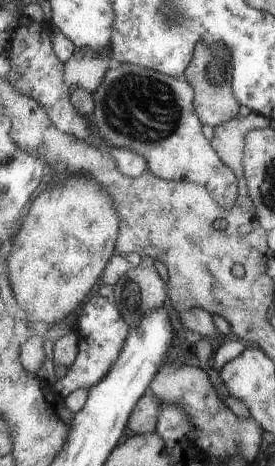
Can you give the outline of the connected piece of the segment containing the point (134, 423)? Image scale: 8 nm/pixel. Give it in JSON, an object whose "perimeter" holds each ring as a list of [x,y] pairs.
{"perimeter":[[[146,391],[130,412],[127,433],[145,434],[154,432],[157,425],[157,413],[160,409],[160,399],[152,391]]]}

